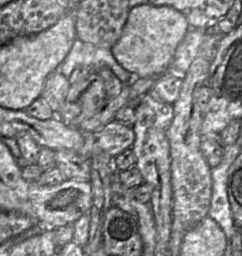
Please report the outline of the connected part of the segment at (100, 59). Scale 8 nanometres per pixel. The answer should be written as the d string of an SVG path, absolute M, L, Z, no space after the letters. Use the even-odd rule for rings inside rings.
M76 38L67 56L59 65L58 70L68 78L78 66L88 66L95 71L108 67L123 84L131 83L135 77L117 62L111 49L101 48Z

